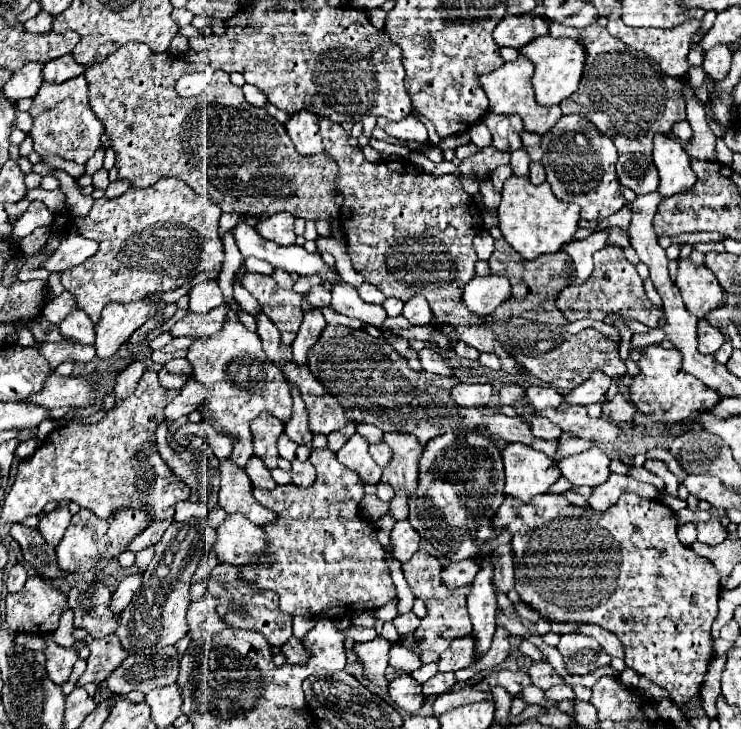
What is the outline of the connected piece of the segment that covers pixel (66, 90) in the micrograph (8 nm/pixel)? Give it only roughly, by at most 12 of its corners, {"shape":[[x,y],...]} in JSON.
{"shape":[[83,75],[45,81],[29,109],[35,153],[87,163],[103,123]]}

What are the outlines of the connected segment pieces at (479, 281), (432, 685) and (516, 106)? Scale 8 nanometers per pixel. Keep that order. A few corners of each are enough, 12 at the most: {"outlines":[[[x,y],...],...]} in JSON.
{"outlines":[[[473,277],[461,303],[489,315],[509,297],[507,277]],[[437,673],[423,683],[425,697],[447,693],[455,673]],[[531,61],[503,63],[479,77],[491,113],[515,113],[545,135],[559,107],[535,103]]]}

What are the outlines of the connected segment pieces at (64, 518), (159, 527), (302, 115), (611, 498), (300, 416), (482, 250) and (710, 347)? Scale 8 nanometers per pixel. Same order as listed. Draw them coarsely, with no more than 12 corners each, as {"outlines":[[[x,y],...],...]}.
{"outlines":[[[55,509],[41,517],[37,529],[57,547],[71,521],[69,509]],[[171,521],[151,523],[127,549],[137,553],[157,543]],[[293,113],[285,129],[299,155],[323,151],[315,113]],[[611,473],[603,485],[593,487],[589,505],[605,511],[623,493],[655,499],[657,489],[631,475]],[[291,385],[293,415],[285,433],[295,443],[311,447],[307,409],[299,389]],[[487,231],[475,237],[479,259],[489,259],[493,253],[493,237]],[[705,319],[699,321],[699,353],[711,355],[725,337]]]}

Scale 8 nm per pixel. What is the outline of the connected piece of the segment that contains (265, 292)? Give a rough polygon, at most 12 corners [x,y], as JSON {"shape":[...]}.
{"shape":[[245,271],[241,283],[289,347],[303,323],[303,295],[269,275]]}

